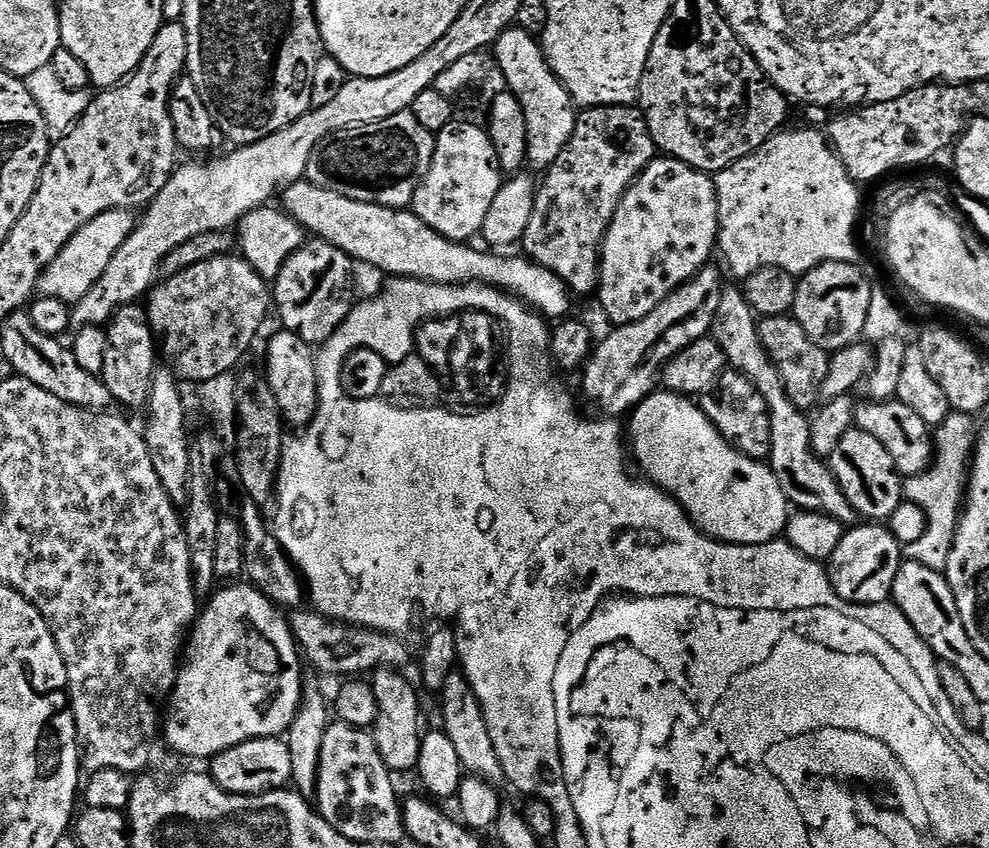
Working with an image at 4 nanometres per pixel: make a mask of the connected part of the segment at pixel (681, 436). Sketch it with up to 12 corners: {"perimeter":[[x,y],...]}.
{"perimeter":[[687,395],[636,405],[630,448],[704,535],[767,544],[790,501]]}

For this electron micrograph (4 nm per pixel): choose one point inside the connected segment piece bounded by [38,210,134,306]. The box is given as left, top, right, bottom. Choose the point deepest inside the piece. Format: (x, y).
(79, 265)

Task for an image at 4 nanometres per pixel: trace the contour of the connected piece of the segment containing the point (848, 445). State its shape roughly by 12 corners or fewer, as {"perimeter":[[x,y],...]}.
{"perimeter":[[869,432],[844,435],[830,467],[853,513],[888,522],[905,477]]}

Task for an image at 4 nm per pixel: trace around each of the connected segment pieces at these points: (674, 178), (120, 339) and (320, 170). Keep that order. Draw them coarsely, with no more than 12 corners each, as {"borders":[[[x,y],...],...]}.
{"borders":[[[661,155],[604,235],[598,297],[646,318],[718,248],[707,172]],[[147,311],[108,321],[99,372],[118,404],[147,405],[158,340]],[[412,111],[335,133],[306,179],[407,209],[436,137]]]}

